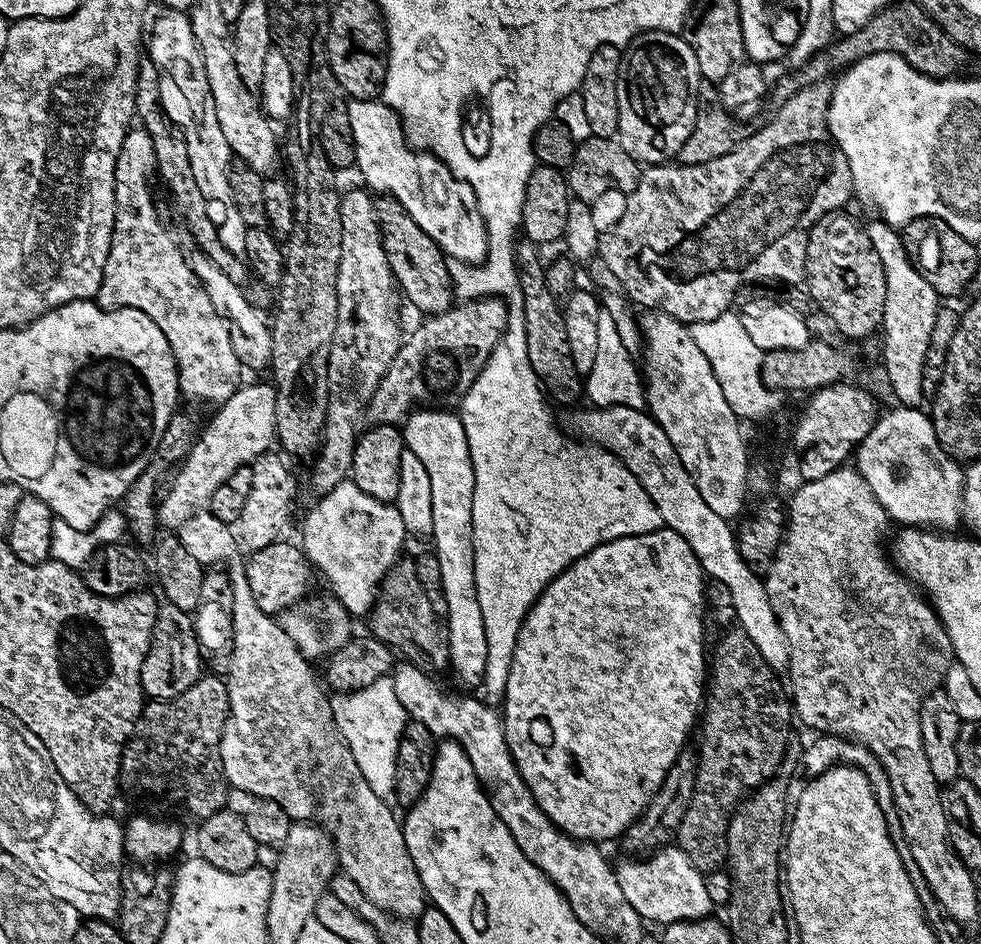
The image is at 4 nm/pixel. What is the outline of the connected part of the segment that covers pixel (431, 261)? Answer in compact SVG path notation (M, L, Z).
M384 194L375 201L376 220L380 223L382 242L386 250L386 260L390 262L390 270L395 287L425 317L442 315L453 307L454 289L452 286L452 269L449 257L443 250L406 214L404 207L391 196Z

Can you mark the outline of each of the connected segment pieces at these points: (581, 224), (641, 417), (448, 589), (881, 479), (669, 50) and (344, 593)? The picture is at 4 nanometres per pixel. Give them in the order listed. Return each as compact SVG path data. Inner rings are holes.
M573 199L570 206L570 212L567 215L567 230L564 231L564 246L567 246L567 255L576 262L582 263L592 259L596 254L596 260L588 268L588 276L594 284L593 289L597 293L597 299L600 301L601 309L614 319L614 324L618 329L618 336L622 340L622 346L630 354L632 359L638 360L644 354L644 333L640 328L639 313L631 298L625 294L625 288L622 282L618 281L618 276L614 274L609 264L605 262L602 256L598 256L602 246L602 236L595 229L594 218L590 215L591 205L582 203L578 199Z
M615 404L609 408L592 406L589 409L589 412L574 413L568 420L569 426L581 436L581 441L608 451L624 463L630 474L634 474L651 501L658 506L661 523L682 535L689 543L700 567L710 580L723 582L728 587L733 600L730 608L731 611L736 611L739 629L747 633L754 646L758 646L762 658L766 658L771 668L787 669L789 655L786 634L774 614L774 606L770 606L763 577L752 572L746 562L742 561L737 552L733 525L703 501L702 494L682 465L682 460L678 458L665 431L644 408Z
M438 410L442 412L417 412L413 411L411 415L403 421L402 431L404 433L404 446L407 451L415 454L422 461L422 467L426 469L426 475L430 477L430 510L434 513L434 530L430 537L431 551L436 553L438 558L438 566L442 573L442 592L446 594L446 623L448 625L448 637L450 638L450 672L453 672L462 683L465 689L476 690L484 683L484 675L486 674L486 626L482 626L482 606L478 606L478 590L474 582L474 542L472 541L472 511L474 510L474 462L470 458L470 446L466 442L466 430L462 426L459 415L452 410Z
M892 406L888 413L881 415L876 424L862 438L862 442L854 453L854 467L866 478L866 484L870 490L874 490L874 498L882 502L889 521L900 526L913 528L927 528L929 530L952 530L962 520L964 506L964 473L961 467L952 457L947 456L938 442L938 436L934 434L931 415L923 407L906 408Z
M642 32L635 36L623 53L620 61L620 77L618 78L618 141L626 152L644 166L675 161L680 155L682 146L686 146L686 140L690 138L692 127L696 122L696 91L700 88L701 83L702 77L698 70L698 58L694 58L694 50L690 50L688 41L683 35L674 32Z
M345 482L334 486L330 492L323 493L320 500L308 512L304 520L304 544L302 551L308 557L309 564L317 573L328 579L331 595L335 596L348 612L349 616L367 617L376 601L380 583L384 575L392 569L397 560L401 559L406 541L406 533L402 526L402 514L398 514L395 503L375 500L368 494L362 494L358 486Z

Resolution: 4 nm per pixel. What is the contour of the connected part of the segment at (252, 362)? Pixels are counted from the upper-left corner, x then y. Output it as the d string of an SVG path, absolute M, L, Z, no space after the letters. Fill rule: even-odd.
M199 250L188 256L188 265L200 279L200 284L210 297L214 310L218 310L218 318L222 318L228 324L230 346L234 346L234 354L238 354L241 365L245 369L267 369L272 363L272 330L269 321L264 321L263 314L256 309L259 307L248 299L241 285L230 282L230 278L226 278L226 274L222 274L222 270L218 270L218 266L214 266L214 262L210 262L210 258L203 256Z

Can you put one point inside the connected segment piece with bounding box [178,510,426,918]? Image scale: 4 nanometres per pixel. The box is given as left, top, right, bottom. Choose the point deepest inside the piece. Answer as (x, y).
(280, 741)

